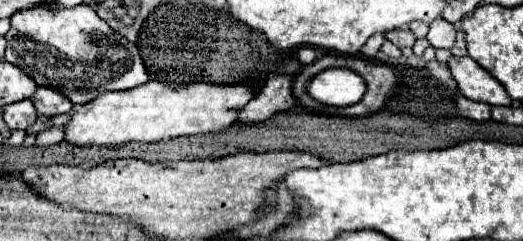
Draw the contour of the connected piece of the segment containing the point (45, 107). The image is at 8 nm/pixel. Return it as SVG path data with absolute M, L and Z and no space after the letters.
M37 88L35 94L31 96L33 106L41 116L55 116L55 114L67 114L73 104L63 98L63 94L51 90L51 88Z

